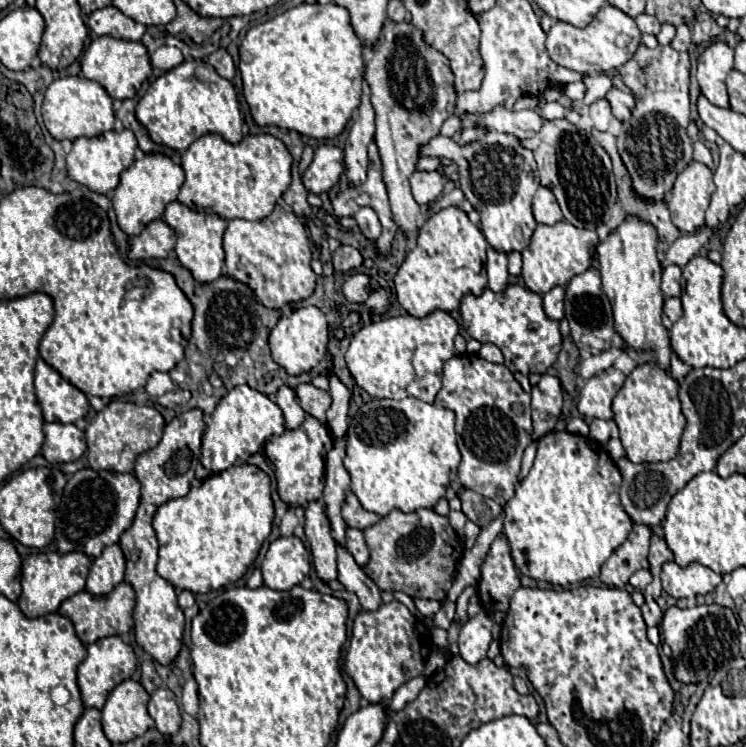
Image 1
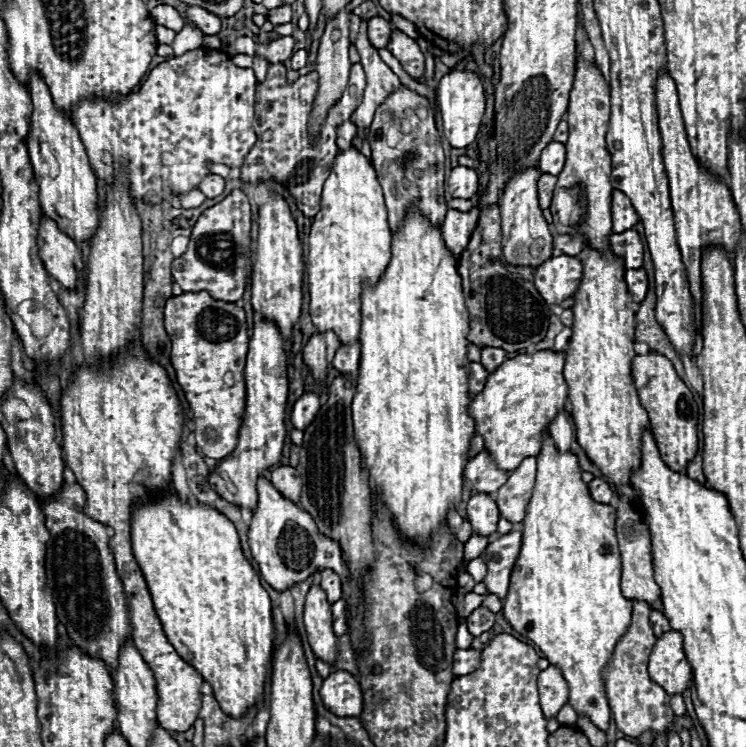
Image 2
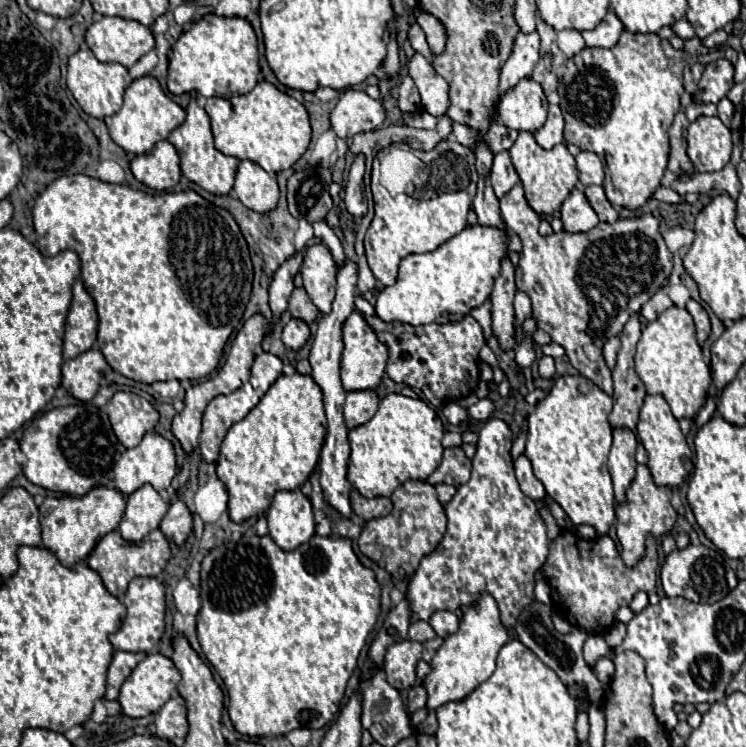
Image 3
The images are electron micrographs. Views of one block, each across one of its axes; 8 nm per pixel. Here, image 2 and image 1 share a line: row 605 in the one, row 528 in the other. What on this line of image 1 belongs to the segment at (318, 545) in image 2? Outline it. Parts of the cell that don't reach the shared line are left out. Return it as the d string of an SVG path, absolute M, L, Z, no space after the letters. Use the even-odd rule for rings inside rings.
M348 528L346 530L346 548L360 566L364 566L368 562L368 546L366 546L364 536L358 528Z

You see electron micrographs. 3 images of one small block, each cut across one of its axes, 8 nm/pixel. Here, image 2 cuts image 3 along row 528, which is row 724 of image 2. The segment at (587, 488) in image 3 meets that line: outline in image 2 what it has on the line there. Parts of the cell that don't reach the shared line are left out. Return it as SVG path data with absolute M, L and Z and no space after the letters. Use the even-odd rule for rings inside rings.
M548 430L542 432L542 450L538 454L538 474L534 494L526 506L522 528L522 546L510 576L508 596L504 598L502 614L516 632L530 638L548 658L560 666L568 686L570 704L578 714L586 714L600 730L608 730L610 708L604 694L602 668L612 656L620 636L628 630L632 604L620 592L620 552L614 532L616 510L608 504L592 500L588 484L582 480L578 456L560 452Z

